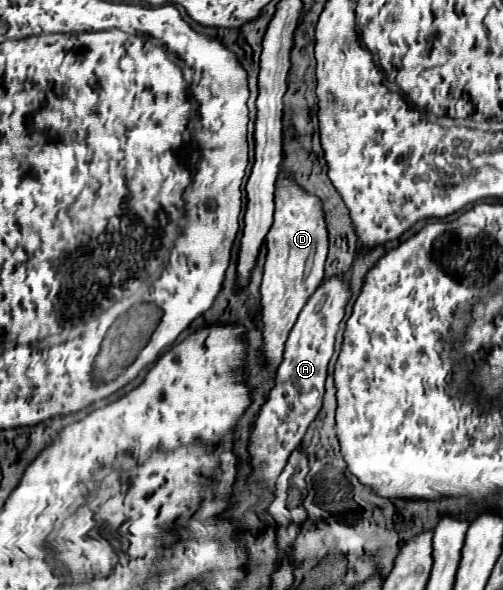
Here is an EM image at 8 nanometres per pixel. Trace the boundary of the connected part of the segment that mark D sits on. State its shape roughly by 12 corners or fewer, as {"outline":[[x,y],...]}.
{"outline":[[276,181],[260,285],[262,357],[272,371],[324,279],[318,197]]}

